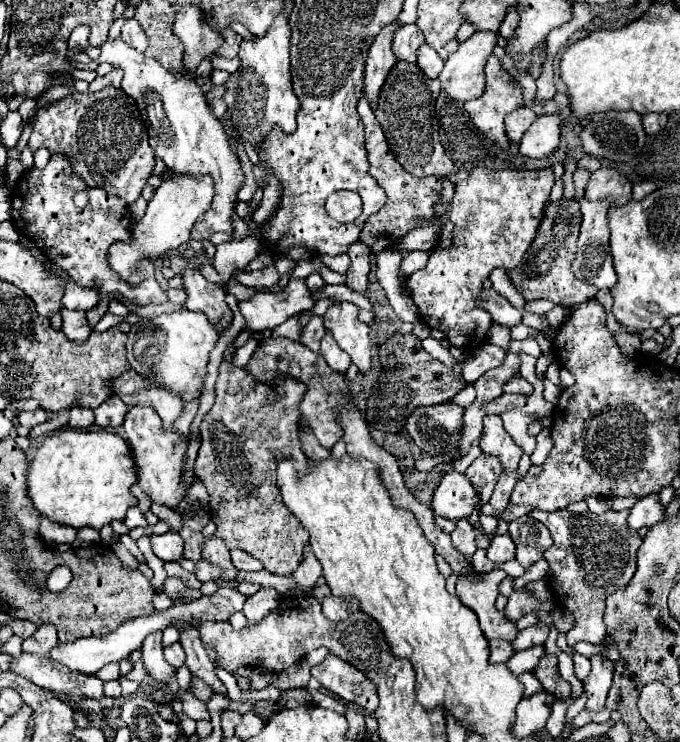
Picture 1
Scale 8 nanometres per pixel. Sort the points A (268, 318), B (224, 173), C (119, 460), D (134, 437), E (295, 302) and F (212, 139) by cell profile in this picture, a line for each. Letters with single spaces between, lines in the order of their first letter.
A E
B F
C
D

